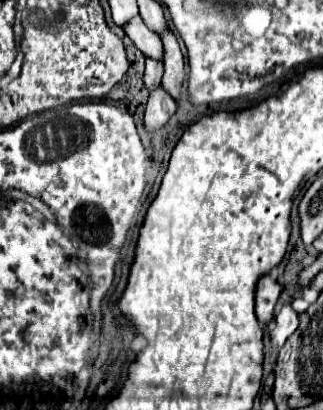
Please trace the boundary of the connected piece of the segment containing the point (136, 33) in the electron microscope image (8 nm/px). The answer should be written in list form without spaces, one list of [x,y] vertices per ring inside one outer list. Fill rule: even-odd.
[[[140,16],[128,20],[124,24],[124,32],[126,32],[126,36],[130,36],[130,40],[136,44],[136,48],[142,50],[144,56],[148,56],[148,58],[162,58],[160,36],[156,32],[148,30],[148,26],[144,26]]]

